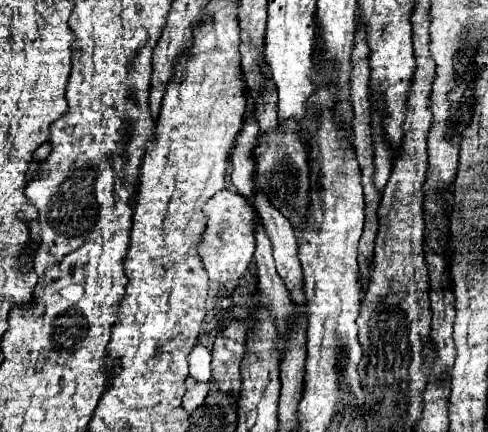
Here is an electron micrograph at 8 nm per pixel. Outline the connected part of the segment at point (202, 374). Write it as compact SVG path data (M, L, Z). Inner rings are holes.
M194 344L194 348L188 354L188 364L190 364L190 376L198 382L208 382L210 376L210 350L204 344Z

